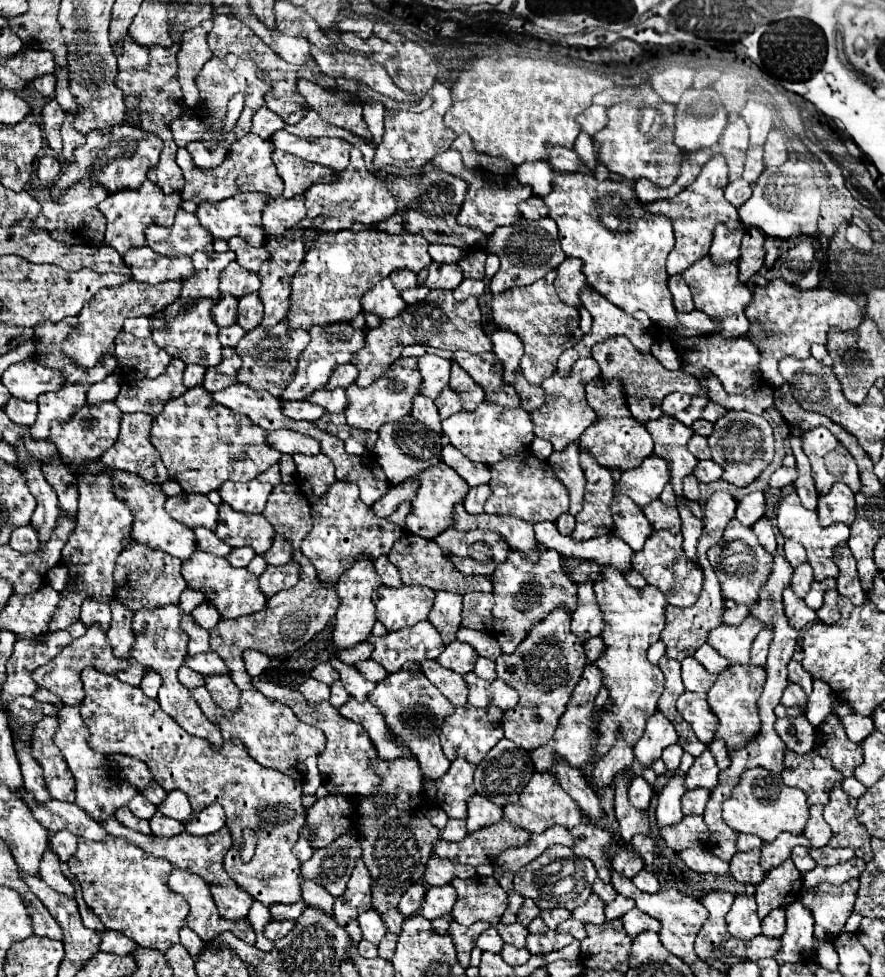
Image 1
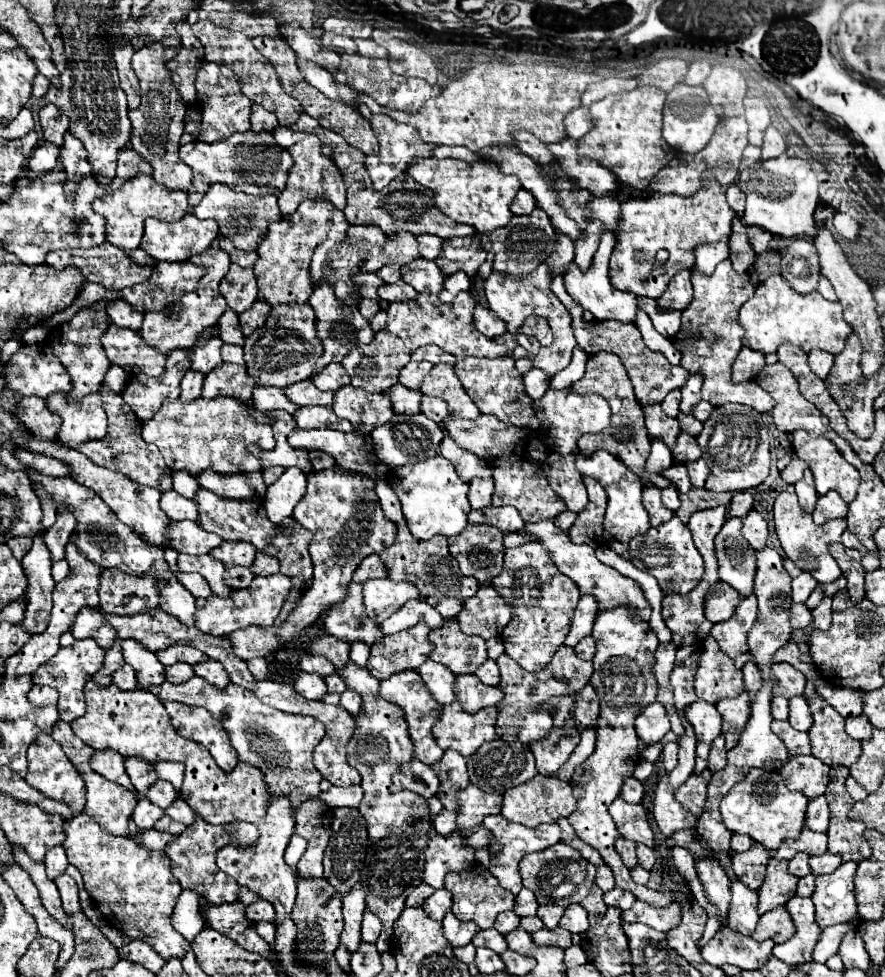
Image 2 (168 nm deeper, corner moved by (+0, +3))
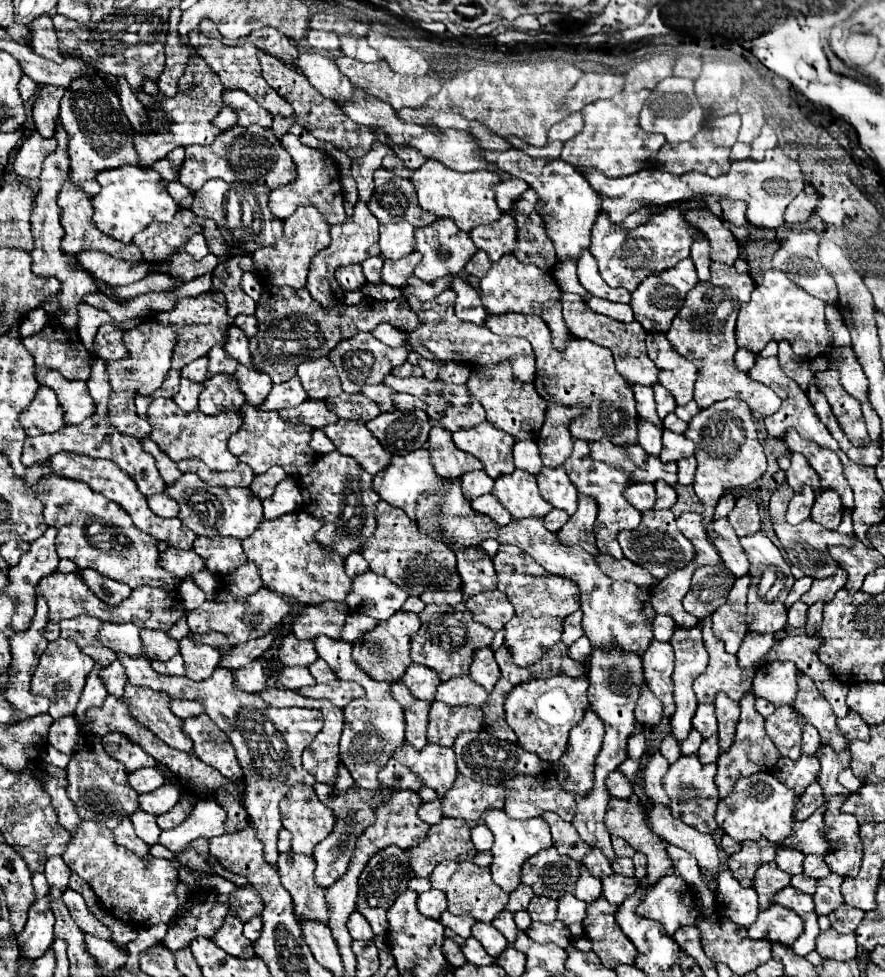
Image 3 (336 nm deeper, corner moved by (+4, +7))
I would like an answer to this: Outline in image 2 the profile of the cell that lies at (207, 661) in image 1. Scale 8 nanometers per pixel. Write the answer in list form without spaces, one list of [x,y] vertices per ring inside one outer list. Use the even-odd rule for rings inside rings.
[[[177,644],[177,646],[171,646],[171,648],[165,648],[161,652],[155,652],[159,662],[163,666],[171,666],[171,664],[177,664],[177,662],[187,662],[187,664],[197,664],[201,660],[207,660],[207,656],[193,648],[193,646],[183,646],[183,644]]]

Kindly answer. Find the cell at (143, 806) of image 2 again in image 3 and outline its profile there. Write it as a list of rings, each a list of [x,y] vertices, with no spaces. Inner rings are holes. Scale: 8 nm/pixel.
[[[137,810],[137,814],[131,816],[131,822],[135,826],[135,832],[137,836],[147,842],[147,844],[157,844],[157,838],[161,834],[159,826],[157,826],[157,816],[149,814],[149,812],[143,812],[143,810]]]

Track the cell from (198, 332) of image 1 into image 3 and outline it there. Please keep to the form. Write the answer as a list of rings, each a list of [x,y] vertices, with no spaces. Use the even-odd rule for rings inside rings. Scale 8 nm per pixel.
[[[201,356],[201,358],[193,360],[193,362],[189,362],[189,364],[181,370],[181,376],[189,378],[189,380],[193,380],[193,382],[203,382],[205,376],[207,376],[207,366],[209,366],[207,362],[209,362],[207,356]]]

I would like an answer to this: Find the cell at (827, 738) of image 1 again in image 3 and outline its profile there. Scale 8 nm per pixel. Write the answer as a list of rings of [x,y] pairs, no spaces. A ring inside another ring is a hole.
[[[799,674],[799,692],[793,702],[793,708],[801,712],[805,720],[809,720],[819,730],[823,744],[829,744],[837,752],[849,748],[849,740],[841,736],[837,728],[837,716],[833,716],[829,702],[817,692],[813,680],[809,680],[809,676],[805,674]]]

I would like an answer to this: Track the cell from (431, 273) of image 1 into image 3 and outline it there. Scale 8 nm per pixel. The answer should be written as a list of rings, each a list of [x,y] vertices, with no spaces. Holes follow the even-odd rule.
[[[413,252],[401,260],[385,260],[381,280],[391,286],[399,286],[399,288],[405,286],[407,280],[413,276],[413,270],[419,264],[419,260],[421,260],[419,252]]]

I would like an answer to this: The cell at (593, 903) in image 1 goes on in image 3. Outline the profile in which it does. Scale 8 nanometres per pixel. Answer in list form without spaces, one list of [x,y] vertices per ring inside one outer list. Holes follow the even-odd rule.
[[[581,866],[581,876],[575,886],[575,896],[587,904],[591,904],[601,896],[601,880],[593,878],[585,866]]]

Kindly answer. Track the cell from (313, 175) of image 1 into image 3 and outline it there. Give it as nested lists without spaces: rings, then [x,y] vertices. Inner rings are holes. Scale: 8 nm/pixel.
[[[285,134],[281,138],[281,144],[285,146],[285,150],[291,154],[295,166],[297,166],[297,178],[277,190],[271,190],[269,194],[269,210],[277,216],[277,218],[287,218],[291,216],[299,206],[317,206],[319,212],[323,216],[327,216],[329,224],[341,224],[345,222],[345,208],[343,208],[343,188],[341,188],[341,176],[337,170],[337,164],[331,156],[327,156],[323,150],[317,148],[309,148],[305,146],[297,136],[293,134]]]

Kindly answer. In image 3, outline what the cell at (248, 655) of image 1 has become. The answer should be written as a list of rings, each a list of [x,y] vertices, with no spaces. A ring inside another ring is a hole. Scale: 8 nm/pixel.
[[[253,660],[247,666],[233,670],[233,676],[235,676],[235,684],[245,692],[257,694],[259,690],[265,688],[265,672],[259,660]]]

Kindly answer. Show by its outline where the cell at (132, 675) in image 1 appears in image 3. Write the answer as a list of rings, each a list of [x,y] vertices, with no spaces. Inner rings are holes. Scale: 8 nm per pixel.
[[[119,660],[109,664],[109,668],[103,668],[101,678],[103,678],[103,684],[105,684],[109,694],[123,696],[125,686],[127,686],[127,676],[125,676],[125,668],[123,668],[123,664]]]

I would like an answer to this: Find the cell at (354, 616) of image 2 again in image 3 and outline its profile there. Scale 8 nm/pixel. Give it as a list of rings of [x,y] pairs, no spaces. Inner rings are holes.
[[[305,510],[283,514],[275,520],[263,520],[253,536],[243,540],[247,560],[255,562],[261,570],[263,584],[271,590],[295,598],[301,604],[323,604],[327,600],[345,604],[345,598],[353,586],[353,580],[343,570],[343,560],[337,554],[325,552],[313,538],[321,528],[321,520],[313,518]]]

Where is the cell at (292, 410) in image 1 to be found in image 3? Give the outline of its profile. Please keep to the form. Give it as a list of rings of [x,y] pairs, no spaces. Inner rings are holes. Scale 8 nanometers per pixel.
[[[241,364],[237,366],[235,376],[239,380],[239,388],[245,394],[247,402],[253,406],[261,406],[265,402],[265,396],[269,394],[269,388],[271,388],[269,376],[255,368],[245,368]]]

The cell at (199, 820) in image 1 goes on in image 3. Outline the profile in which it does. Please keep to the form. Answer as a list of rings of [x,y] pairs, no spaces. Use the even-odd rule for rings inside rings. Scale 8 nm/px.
[[[163,784],[155,792],[141,794],[139,796],[139,806],[145,812],[151,812],[151,814],[157,814],[159,816],[159,814],[169,812],[179,802],[179,798],[181,798],[179,786],[175,786],[175,784]]]

